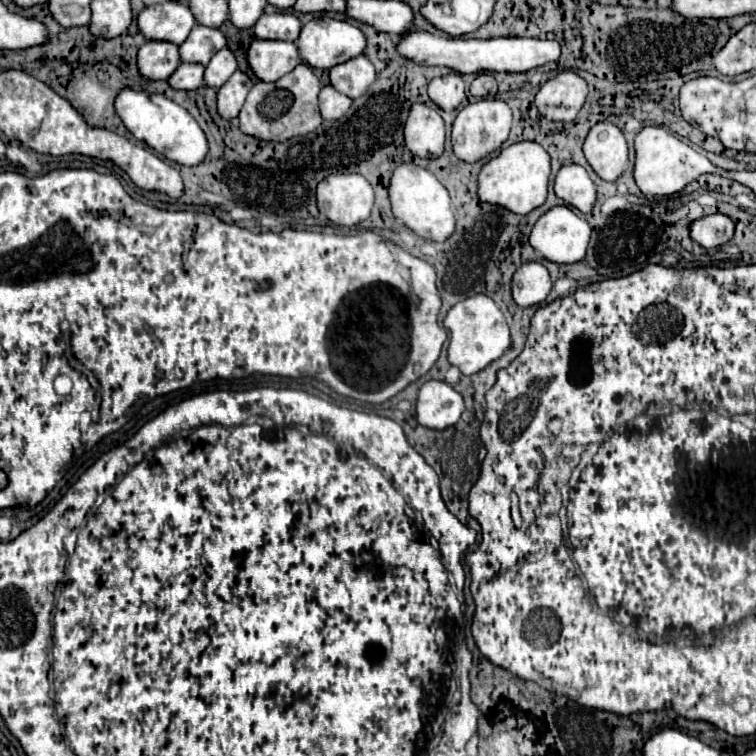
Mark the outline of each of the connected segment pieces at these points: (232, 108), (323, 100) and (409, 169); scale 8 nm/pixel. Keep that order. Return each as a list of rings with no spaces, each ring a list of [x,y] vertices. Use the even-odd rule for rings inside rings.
[[[236,71],[220,89],[218,89],[218,113],[224,119],[238,117],[248,91],[252,89],[252,81],[244,71]]]
[[[326,85],[320,91],[318,105],[320,105],[322,119],[340,119],[350,109],[352,99],[342,95],[342,93],[338,93],[332,85]]]
[[[402,163],[392,173],[388,197],[392,203],[394,217],[400,219],[416,235],[430,241],[444,241],[454,233],[454,211],[450,205],[450,195],[446,187],[430,171],[412,163]]]

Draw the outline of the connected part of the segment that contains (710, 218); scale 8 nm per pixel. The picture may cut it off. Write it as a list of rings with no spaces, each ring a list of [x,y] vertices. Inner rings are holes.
[[[706,215],[690,223],[690,239],[706,249],[726,243],[734,233],[734,223],[726,215]]]

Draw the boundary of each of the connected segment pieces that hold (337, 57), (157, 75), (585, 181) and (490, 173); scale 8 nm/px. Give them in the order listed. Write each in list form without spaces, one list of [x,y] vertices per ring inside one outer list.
[[[320,17],[320,19],[308,21],[302,27],[302,33],[300,33],[296,45],[298,45],[298,53],[300,53],[304,63],[312,65],[314,69],[332,69],[334,65],[346,63],[346,61],[362,55],[364,47],[366,47],[366,37],[364,37],[360,27],[350,25],[348,21],[332,19],[332,17]]]
[[[146,41],[138,49],[138,69],[148,79],[168,79],[180,65],[178,45],[168,41]]]
[[[562,165],[554,177],[554,193],[582,213],[590,213],[596,201],[596,187],[580,165]]]
[[[534,141],[514,143],[492,157],[478,173],[478,197],[482,203],[500,205],[516,215],[526,215],[546,201],[550,175],[550,157]]]

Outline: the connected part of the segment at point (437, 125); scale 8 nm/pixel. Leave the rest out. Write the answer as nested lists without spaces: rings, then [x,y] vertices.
[[[416,103],[404,125],[404,141],[416,157],[440,157],[444,151],[444,121],[434,107]]]

